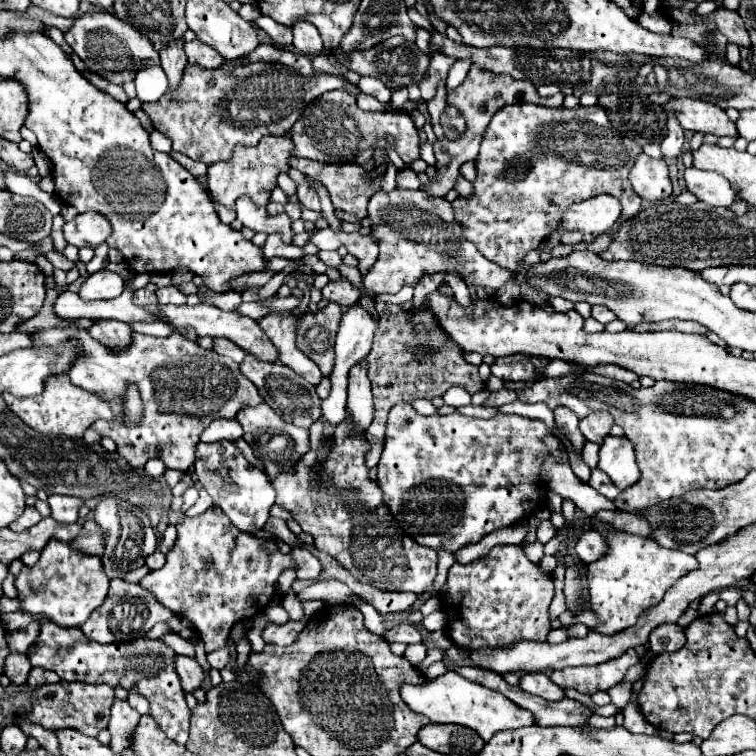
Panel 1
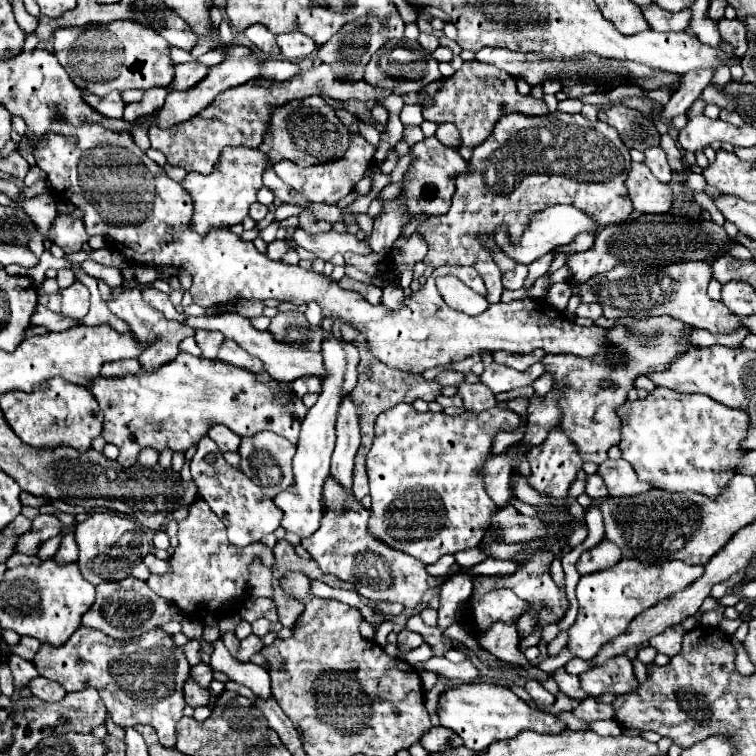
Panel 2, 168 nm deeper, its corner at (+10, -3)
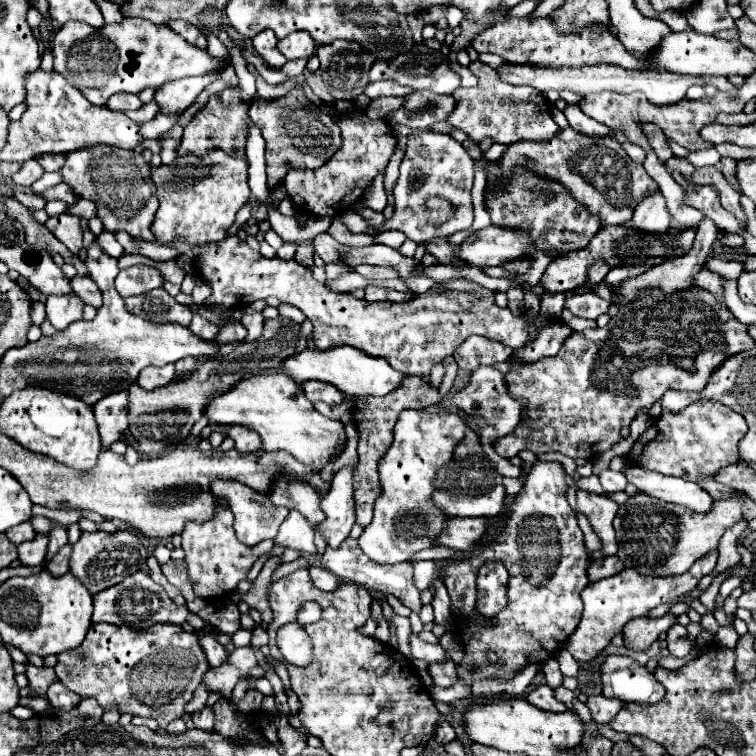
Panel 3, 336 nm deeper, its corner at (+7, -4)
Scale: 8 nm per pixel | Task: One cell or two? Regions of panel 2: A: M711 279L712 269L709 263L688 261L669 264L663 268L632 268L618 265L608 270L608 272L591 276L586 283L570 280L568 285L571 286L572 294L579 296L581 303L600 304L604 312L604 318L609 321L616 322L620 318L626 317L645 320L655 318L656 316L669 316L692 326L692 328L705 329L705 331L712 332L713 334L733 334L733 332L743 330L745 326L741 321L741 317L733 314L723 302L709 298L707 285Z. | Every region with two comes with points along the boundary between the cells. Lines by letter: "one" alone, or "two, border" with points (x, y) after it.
A: one

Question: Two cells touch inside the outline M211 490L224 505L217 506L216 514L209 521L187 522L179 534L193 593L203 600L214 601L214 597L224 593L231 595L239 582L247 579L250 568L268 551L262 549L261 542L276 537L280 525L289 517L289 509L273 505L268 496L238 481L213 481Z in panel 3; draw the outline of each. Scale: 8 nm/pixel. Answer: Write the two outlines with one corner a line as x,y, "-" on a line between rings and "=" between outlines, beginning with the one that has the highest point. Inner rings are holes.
213,481
211,490
232,511
234,517
233,529
236,532
236,538
244,545
253,546
265,539
274,539
280,525
285,521
285,518
289,517
289,509
284,508
284,506
273,505
268,496
261,495
261,493
238,481
=
226,505
217,506
216,514
209,521
187,522
180,537
182,537
181,548
184,549
185,565
189,580
193,581
193,593
203,600
216,600
214,597
220,595
231,595
235,592
240,581
247,579
250,568
255,565
257,559
266,555
268,549
262,549
262,543
249,546
244,545
236,538
233,529
234,517
232,511

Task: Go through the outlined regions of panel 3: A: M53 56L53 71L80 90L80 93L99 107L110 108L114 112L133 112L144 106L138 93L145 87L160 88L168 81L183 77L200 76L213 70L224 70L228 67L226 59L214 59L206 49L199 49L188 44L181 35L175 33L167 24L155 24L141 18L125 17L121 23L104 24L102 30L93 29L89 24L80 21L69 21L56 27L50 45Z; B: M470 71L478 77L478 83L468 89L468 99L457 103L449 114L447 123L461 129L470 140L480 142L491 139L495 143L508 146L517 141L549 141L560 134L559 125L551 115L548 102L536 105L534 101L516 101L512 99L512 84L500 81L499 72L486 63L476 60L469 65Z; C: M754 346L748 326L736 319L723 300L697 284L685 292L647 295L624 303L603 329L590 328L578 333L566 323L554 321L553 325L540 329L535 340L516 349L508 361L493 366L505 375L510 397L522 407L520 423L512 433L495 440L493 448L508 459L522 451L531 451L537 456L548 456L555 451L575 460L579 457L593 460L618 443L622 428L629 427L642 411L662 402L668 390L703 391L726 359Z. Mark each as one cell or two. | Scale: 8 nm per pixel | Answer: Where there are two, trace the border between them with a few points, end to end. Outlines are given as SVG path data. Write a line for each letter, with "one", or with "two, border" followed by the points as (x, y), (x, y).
A: two, border (137, 94), (123, 91), (117, 92), (107, 101), (107, 105)
B: one
C: two, border (572, 331), (555, 354), (545, 356), (532, 363), (517, 364), (505, 375)

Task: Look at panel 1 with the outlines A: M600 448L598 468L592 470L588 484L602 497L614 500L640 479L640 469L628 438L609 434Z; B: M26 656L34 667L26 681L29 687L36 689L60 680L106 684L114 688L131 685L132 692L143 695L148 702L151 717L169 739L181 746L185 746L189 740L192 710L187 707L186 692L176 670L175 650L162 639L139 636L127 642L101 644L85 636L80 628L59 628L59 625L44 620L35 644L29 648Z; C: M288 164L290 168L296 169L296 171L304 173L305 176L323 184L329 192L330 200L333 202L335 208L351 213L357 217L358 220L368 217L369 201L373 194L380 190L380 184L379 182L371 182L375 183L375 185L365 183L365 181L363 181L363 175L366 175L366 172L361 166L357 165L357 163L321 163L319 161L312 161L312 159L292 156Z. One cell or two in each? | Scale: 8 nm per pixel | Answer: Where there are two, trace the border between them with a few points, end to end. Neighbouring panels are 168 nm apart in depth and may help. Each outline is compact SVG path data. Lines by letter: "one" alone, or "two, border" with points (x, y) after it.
A: two, border (598, 468), (608, 476), (620, 491)
B: two, border (34, 667), (38, 666), (51, 670), (60, 679)
C: one

